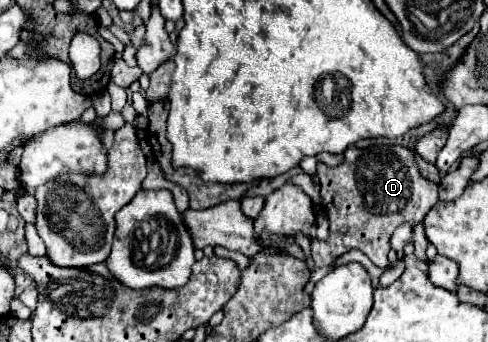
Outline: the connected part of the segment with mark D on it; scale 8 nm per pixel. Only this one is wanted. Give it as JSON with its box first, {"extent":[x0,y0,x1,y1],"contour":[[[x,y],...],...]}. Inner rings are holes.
{"extent":[311,146,439,268],"contour":[[[351,146],[343,164],[331,168],[319,162],[317,176],[321,178],[321,206],[329,220],[329,238],[311,244],[311,258],[317,266],[327,266],[343,252],[359,248],[375,266],[385,268],[391,250],[389,238],[395,228],[401,224],[415,228],[439,200],[439,186],[419,174],[413,152],[405,146]]]}

